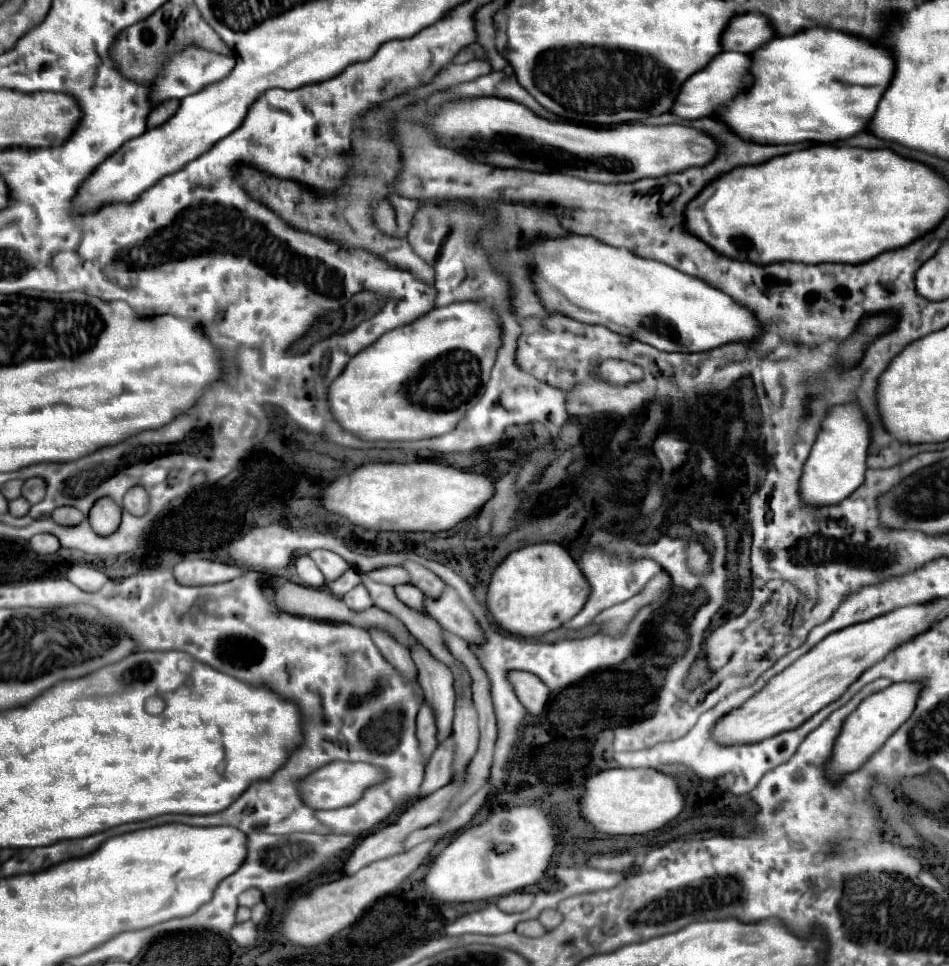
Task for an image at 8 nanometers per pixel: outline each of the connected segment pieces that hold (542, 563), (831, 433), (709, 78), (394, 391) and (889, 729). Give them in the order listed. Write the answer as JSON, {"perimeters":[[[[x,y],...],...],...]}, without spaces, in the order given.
{"perimeters":[[[[528,544],[510,552],[492,572],[486,592],[486,606],[494,622],[512,636],[538,638],[564,626],[588,596],[588,582],[578,564],[560,544]]],[[[834,406],[822,422],[820,436],[816,438],[812,452],[802,468],[802,476],[798,482],[798,494],[802,504],[810,508],[832,506],[844,500],[850,492],[854,492],[864,480],[868,438],[868,424],[858,406]]],[[[720,52],[718,56],[714,56],[702,70],[698,70],[696,74],[692,74],[682,86],[680,92],[672,104],[672,114],[684,120],[696,120],[696,118],[704,118],[704,116],[712,116],[714,110],[720,104],[726,104],[728,100],[732,100],[738,92],[742,92],[750,82],[750,56],[748,54],[738,54],[738,52]]],[[[456,302],[456,304],[444,306],[444,308],[434,308],[434,310],[426,312],[424,316],[416,318],[414,322],[386,332],[374,344],[360,350],[358,354],[354,354],[348,360],[348,364],[344,366],[340,376],[328,386],[326,402],[328,402],[330,414],[340,424],[342,430],[358,436],[360,440],[368,440],[368,442],[422,440],[422,438],[442,436],[456,426],[456,420],[460,420],[460,412],[452,412],[452,416],[440,416],[444,412],[424,412],[424,408],[412,408],[412,404],[408,404],[408,400],[404,400],[404,396],[400,396],[400,384],[404,384],[404,380],[408,380],[408,376],[412,376],[412,372],[416,372],[416,368],[420,368],[420,364],[424,364],[424,360],[432,360],[432,352],[436,352],[436,356],[440,356],[440,352],[452,352],[452,348],[464,348],[464,352],[476,352],[476,360],[480,360],[480,368],[484,368],[482,370],[484,374],[480,376],[480,380],[484,380],[484,384],[486,384],[490,378],[494,360],[496,360],[500,332],[502,330],[500,330],[500,324],[498,324],[494,312],[482,302],[478,302],[478,304],[476,302]]],[[[894,682],[888,688],[868,696],[844,722],[842,732],[834,744],[832,758],[826,766],[830,780],[840,780],[844,774],[858,770],[914,712],[916,700],[922,694],[922,682]]]]}

